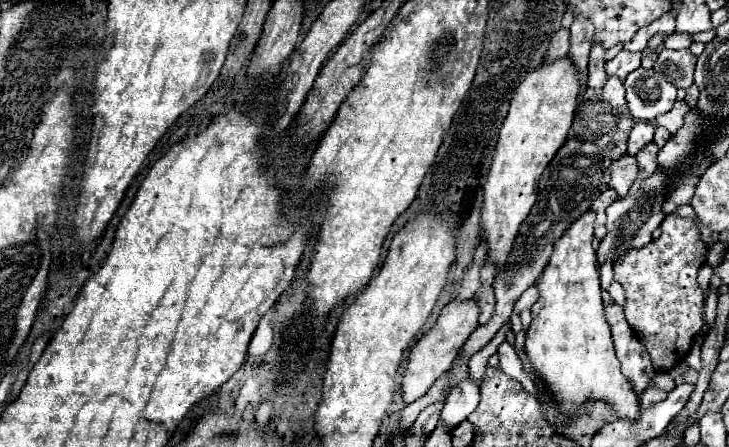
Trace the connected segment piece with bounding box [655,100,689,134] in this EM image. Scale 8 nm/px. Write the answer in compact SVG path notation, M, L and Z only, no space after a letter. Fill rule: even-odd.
M675 102L675 106L673 106L673 110L669 110L667 114L661 114L661 116L657 116L657 120L655 120L655 124L657 126L663 126L663 128L667 128L671 134L675 134L681 126L683 126L683 116L685 116L685 112L689 110L689 106L685 104L685 102Z

